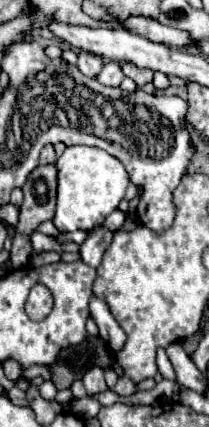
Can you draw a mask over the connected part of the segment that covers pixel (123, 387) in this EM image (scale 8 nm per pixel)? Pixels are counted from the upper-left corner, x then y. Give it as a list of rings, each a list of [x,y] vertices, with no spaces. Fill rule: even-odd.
[[[122,375],[122,377],[118,379],[118,383],[112,387],[112,391],[118,393],[118,395],[124,395],[124,397],[130,397],[130,395],[136,391],[136,385],[134,385],[126,375]]]

